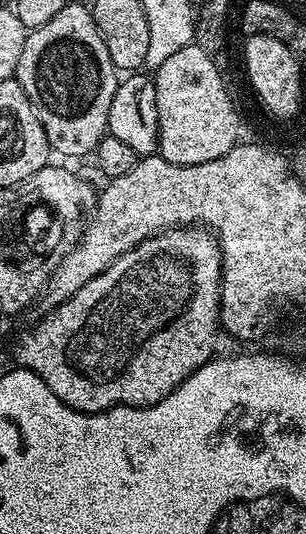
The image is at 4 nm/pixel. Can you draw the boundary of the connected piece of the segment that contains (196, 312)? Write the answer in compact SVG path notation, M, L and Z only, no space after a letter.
M187 225L184 227L171 227L160 231L150 239L145 239L140 245L136 245L128 253L116 257L108 269L104 269L88 285L76 289L68 301L64 301L53 311L43 314L42 320L27 333L22 339L22 344L18 347L19 368L35 371L70 407L77 411L107 411L110 407L151 407L154 403L159 403L172 389L176 389L184 382L189 375L198 367L203 367L210 362L214 351L214 334L220 331L220 308L222 306L222 250L218 248L218 240L207 228L201 225Z

